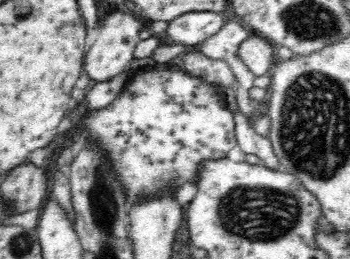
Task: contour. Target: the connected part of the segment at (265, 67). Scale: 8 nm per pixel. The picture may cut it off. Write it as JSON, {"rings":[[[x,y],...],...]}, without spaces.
{"rings":[[[254,32],[237,47],[237,58],[239,58],[256,77],[271,72],[272,66],[278,60],[276,46]]]}

